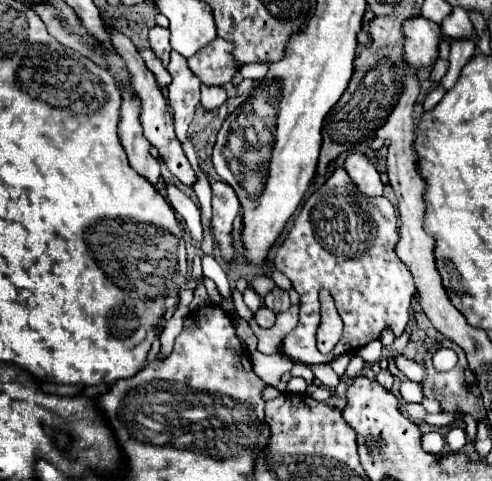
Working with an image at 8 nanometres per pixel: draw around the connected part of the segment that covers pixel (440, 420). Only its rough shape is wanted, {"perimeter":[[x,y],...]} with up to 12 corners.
{"perimeter":[[453,412],[429,414],[425,422],[437,428],[455,424]]}

